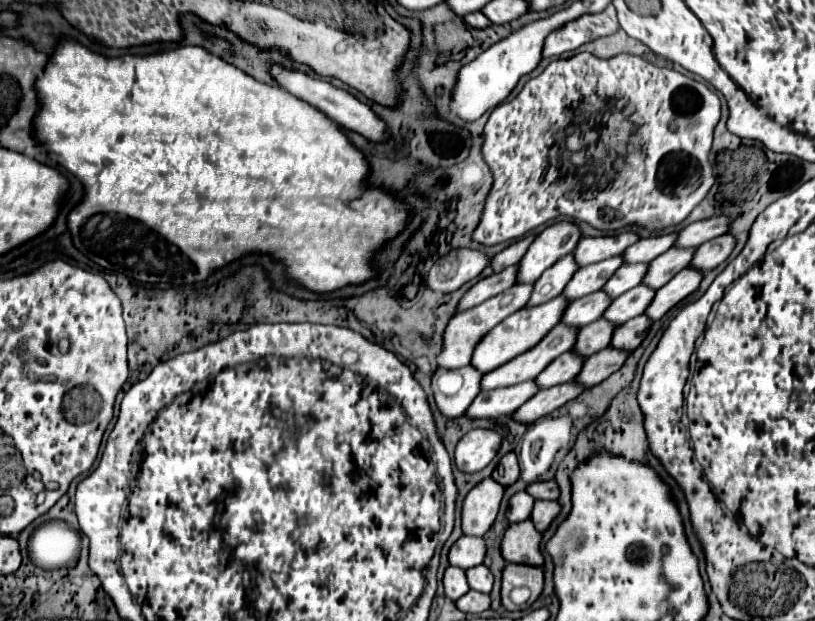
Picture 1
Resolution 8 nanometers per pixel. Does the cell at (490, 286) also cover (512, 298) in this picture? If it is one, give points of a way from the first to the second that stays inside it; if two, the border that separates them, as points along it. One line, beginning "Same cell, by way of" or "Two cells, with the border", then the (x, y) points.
Two cells, with the border (457, 312), (464, 312), (466, 309), (470, 309), (470, 307), (480, 305), (480, 303), (503, 293), (506, 289), (512, 288), (517, 283)

